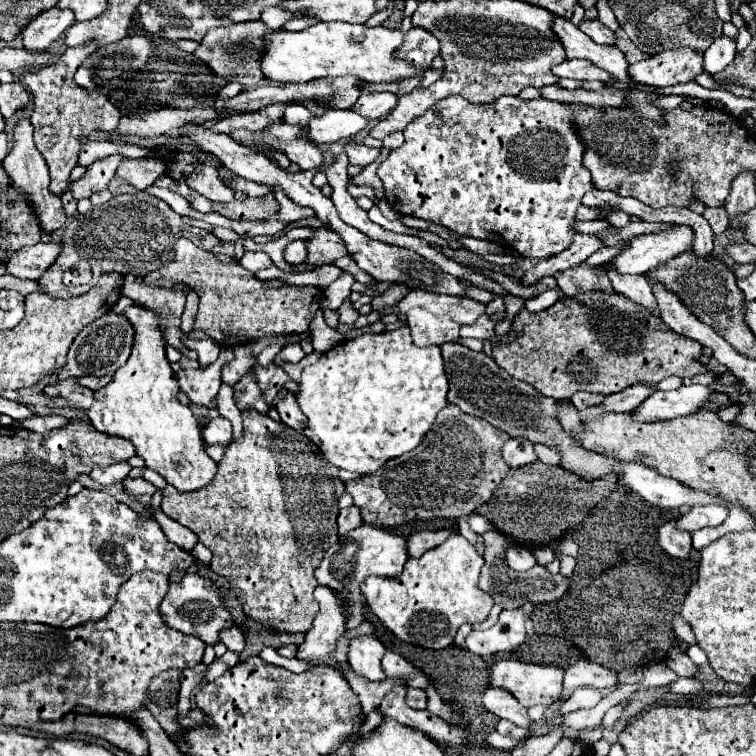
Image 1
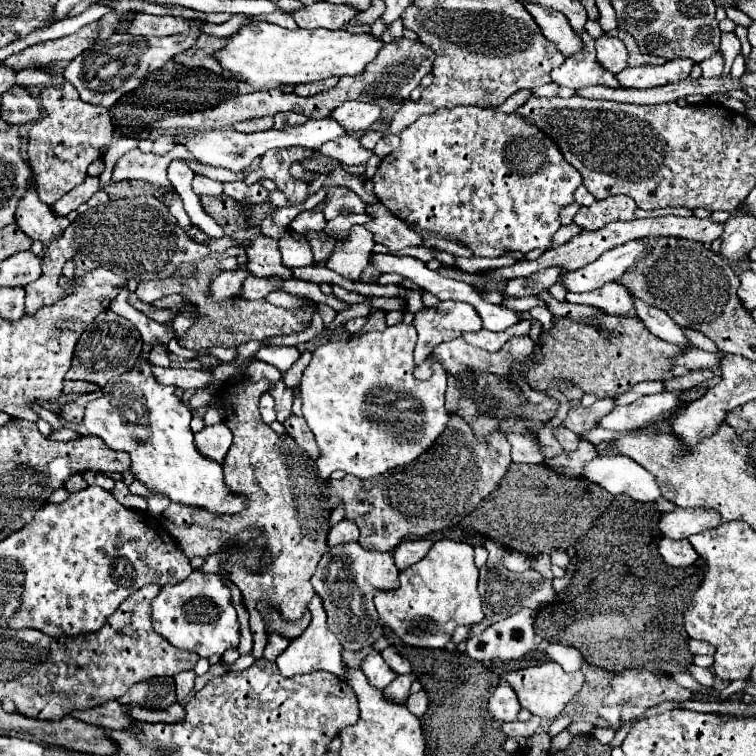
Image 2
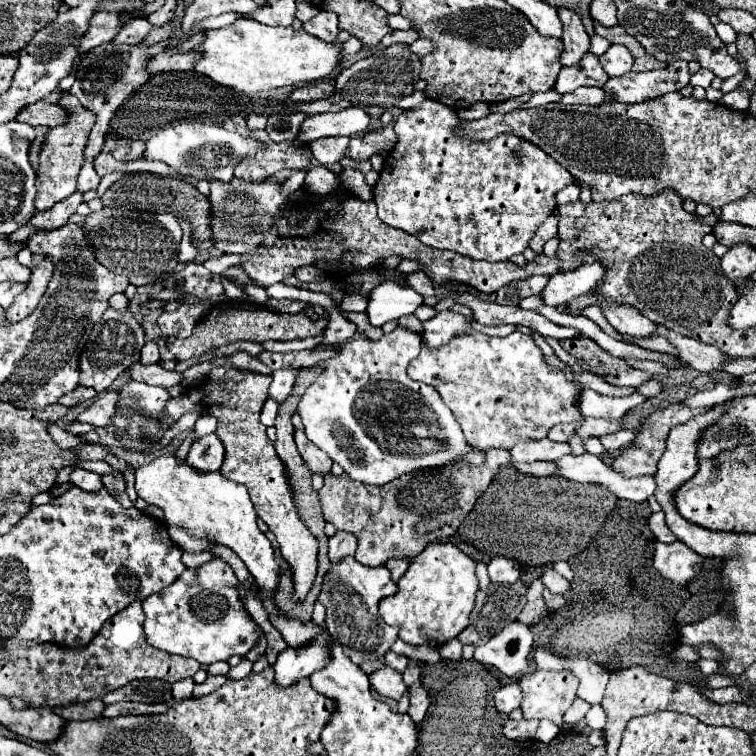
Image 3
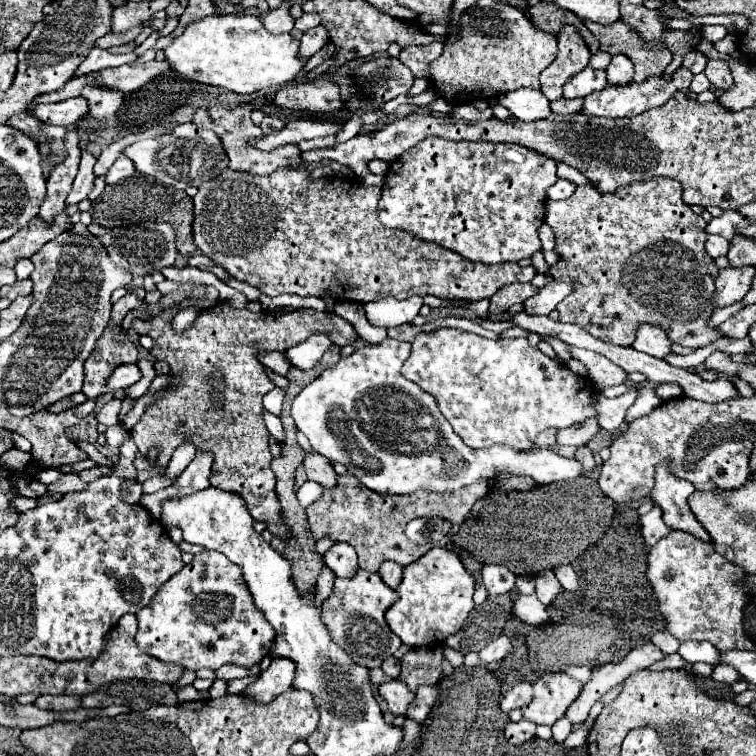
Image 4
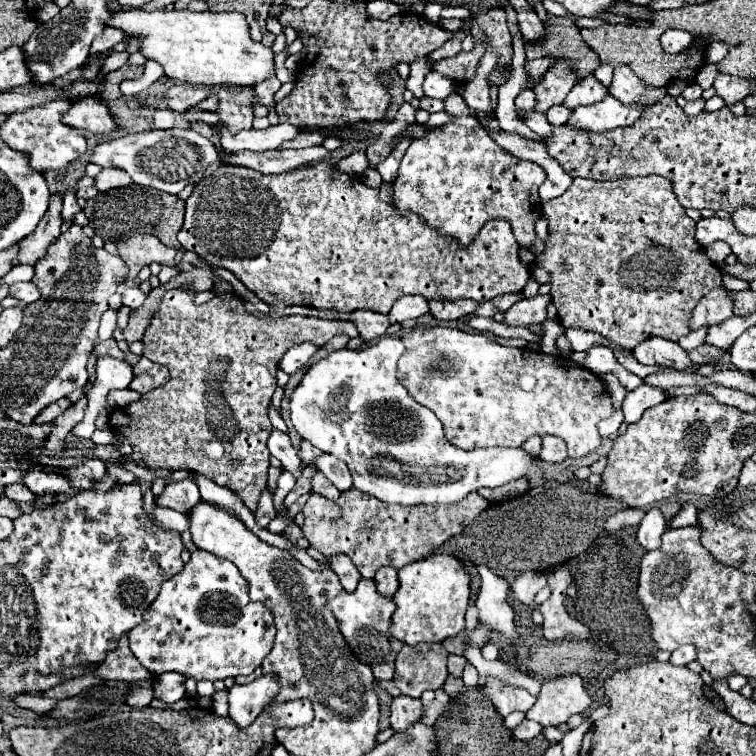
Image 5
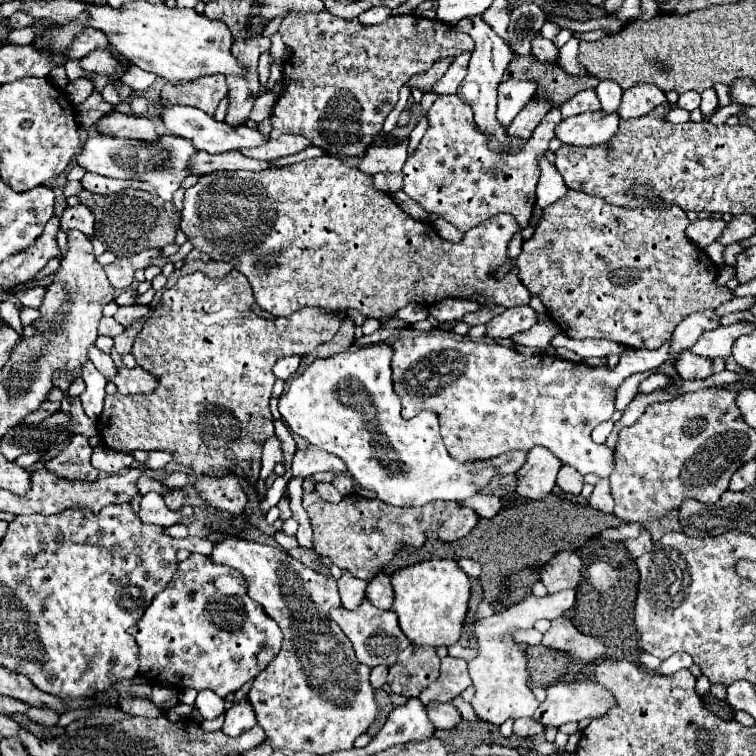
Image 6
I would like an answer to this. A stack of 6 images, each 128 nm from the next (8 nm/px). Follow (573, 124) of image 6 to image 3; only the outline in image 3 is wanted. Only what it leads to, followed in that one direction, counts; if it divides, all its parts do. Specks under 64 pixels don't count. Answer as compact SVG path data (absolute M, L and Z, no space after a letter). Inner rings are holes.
M680 60L674 64L668 64L660 70L650 72L628 72L624 76L610 78L604 84L604 90L614 94L618 102L636 104L644 102L648 98L658 98L668 92L682 90L690 82L688 62Z

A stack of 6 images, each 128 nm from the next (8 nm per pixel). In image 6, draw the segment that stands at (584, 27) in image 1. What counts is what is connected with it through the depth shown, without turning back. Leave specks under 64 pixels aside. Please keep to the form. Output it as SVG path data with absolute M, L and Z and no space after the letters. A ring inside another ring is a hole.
M636 84L622 94L622 104L618 108L618 114L622 120L628 118L640 118L650 114L656 106L666 102L664 92L654 84Z

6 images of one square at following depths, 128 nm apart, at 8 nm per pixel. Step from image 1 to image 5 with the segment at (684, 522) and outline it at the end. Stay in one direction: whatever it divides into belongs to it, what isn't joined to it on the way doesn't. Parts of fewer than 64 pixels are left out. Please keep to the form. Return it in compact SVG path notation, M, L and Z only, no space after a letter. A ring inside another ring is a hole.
M650 508L636 530L638 542L646 550L656 550L660 546L660 536L666 530L666 520L658 508Z

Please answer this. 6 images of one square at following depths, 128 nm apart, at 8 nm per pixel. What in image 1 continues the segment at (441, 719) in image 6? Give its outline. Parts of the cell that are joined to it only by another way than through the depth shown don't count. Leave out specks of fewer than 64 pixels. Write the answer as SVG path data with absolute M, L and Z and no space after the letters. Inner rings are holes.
M408 686L408 692L406 692L406 704L408 704L410 708L418 708L418 710L426 708L426 692L420 690L420 688Z

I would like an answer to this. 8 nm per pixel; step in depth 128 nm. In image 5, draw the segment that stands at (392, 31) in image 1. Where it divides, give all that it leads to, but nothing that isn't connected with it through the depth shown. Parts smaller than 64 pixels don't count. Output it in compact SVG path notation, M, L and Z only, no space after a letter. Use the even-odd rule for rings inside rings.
M122 10L112 14L108 26L144 38L140 50L160 62L168 78L202 86L256 86L276 74L274 50L256 42L244 14L190 12L190 10Z

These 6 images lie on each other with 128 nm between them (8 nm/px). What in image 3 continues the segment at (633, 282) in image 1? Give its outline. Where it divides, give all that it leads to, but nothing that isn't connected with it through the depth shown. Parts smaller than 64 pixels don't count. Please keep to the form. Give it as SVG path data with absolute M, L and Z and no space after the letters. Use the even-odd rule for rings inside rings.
M656 324L656 336L664 336L670 340L670 344L678 350L678 356L682 360L686 360L694 370L698 372L710 372L710 370L718 370L720 364L728 358L726 354L722 354L716 346L712 344L704 344L698 342L694 338L682 336L670 328L664 328L662 324Z

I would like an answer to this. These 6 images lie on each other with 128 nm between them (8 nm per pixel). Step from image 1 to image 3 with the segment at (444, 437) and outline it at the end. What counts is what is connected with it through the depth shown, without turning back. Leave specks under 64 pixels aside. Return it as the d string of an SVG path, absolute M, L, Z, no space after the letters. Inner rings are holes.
M492 448L486 452L486 460L480 466L408 472L382 486L360 484L348 474L328 474L324 476L324 486L318 492L324 520L332 522L338 530L356 534L356 560L366 566L380 566L390 558L414 558L430 542L448 538L458 530L460 522L474 508L482 492L490 486L492 476L502 464L508 462L508 450ZM422 520L438 520L440 528L436 532L420 534L416 528Z

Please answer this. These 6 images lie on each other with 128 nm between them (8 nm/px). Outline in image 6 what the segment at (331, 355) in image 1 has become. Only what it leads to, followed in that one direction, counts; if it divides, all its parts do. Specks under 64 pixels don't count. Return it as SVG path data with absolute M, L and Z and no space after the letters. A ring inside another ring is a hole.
M382 342L364 348L354 346L330 358L314 360L288 384L286 392L280 396L278 410L282 420L294 434L342 458L342 462L348 464L352 478L390 506L424 506L436 500L460 502L474 496L494 478L498 478L498 468L488 464L488 460L458 462L452 458L440 438L438 416L434 412L420 412L410 420L400 414L400 396L396 394L392 382L392 350L394 348L390 344Z

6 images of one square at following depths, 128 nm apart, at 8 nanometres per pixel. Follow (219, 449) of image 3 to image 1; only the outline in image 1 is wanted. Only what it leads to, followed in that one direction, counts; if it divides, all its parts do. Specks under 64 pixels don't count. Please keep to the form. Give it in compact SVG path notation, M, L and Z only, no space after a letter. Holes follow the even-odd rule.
M224 416L214 418L208 424L208 430L204 428L202 440L206 444L228 444L232 440L232 424L230 424L230 420L226 420Z

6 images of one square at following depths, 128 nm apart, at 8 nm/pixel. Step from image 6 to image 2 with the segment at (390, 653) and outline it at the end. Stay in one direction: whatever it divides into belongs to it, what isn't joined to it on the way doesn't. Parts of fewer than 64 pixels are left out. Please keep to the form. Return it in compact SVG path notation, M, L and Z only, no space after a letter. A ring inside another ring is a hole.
M358 542L332 546L322 556L310 582L314 586L314 592L324 602L324 610L328 614L328 628L332 628L332 632L346 650L368 648L382 636L382 622L376 614L372 592L376 588L380 590L396 588L398 574L400 570L396 568L392 552L374 552L362 548Z

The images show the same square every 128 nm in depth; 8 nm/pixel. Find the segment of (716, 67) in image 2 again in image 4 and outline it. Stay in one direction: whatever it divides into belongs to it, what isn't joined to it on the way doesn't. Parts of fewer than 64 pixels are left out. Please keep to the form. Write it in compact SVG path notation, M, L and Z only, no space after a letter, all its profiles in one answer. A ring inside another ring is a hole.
M702 72L702 74L696 74L694 80L692 80L692 84L690 84L690 92L700 94L700 92L704 92L704 90L708 90L708 88L710 88L710 80L706 78L706 74L704 74L704 72Z

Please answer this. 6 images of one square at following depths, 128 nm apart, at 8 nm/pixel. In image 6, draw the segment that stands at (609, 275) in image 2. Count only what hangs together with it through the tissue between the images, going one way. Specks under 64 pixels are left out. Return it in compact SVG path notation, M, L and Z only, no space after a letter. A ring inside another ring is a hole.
M514 306L498 314L488 322L488 336L492 338L512 338L518 332L532 328L538 322L538 314L532 306Z

